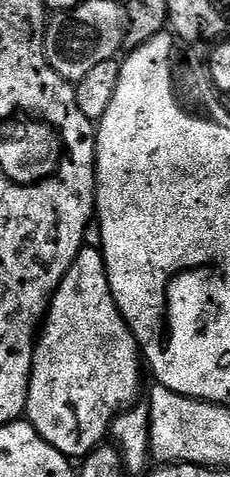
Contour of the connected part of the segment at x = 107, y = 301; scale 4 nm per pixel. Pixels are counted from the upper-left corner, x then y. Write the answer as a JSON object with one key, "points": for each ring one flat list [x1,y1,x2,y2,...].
{"points":[[83,245,76,260,72,260,72,268,68,268,64,280,60,280,54,290,37,335,25,417,34,425,36,432,40,432,42,438,65,458,81,460,95,447,103,445,105,438,102,437,107,437,110,424,120,408,133,403,130,401,142,386,142,370,144,374,140,347,112,296,102,251]]}

